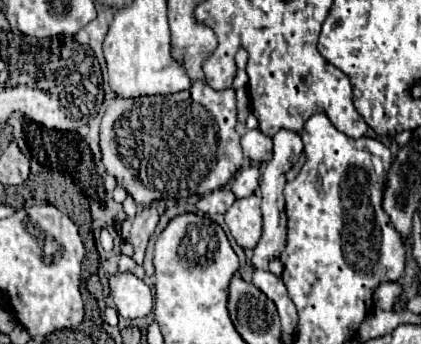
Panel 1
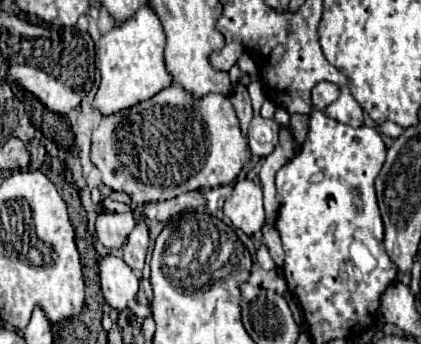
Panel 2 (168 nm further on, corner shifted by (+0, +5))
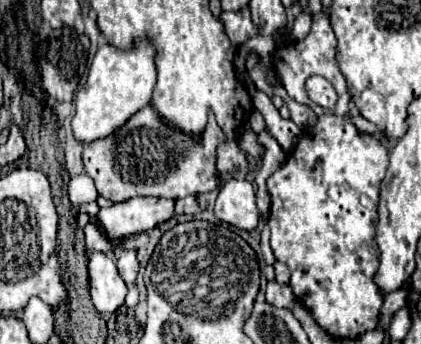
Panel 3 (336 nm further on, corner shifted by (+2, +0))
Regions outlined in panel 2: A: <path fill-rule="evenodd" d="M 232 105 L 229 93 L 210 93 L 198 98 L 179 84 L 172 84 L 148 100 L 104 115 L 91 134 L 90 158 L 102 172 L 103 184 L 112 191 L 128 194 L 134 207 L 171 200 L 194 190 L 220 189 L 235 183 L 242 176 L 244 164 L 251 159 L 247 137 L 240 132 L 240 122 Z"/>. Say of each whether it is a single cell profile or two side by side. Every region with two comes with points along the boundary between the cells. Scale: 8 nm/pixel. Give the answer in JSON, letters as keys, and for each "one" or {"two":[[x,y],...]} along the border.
{"A":"one"}

